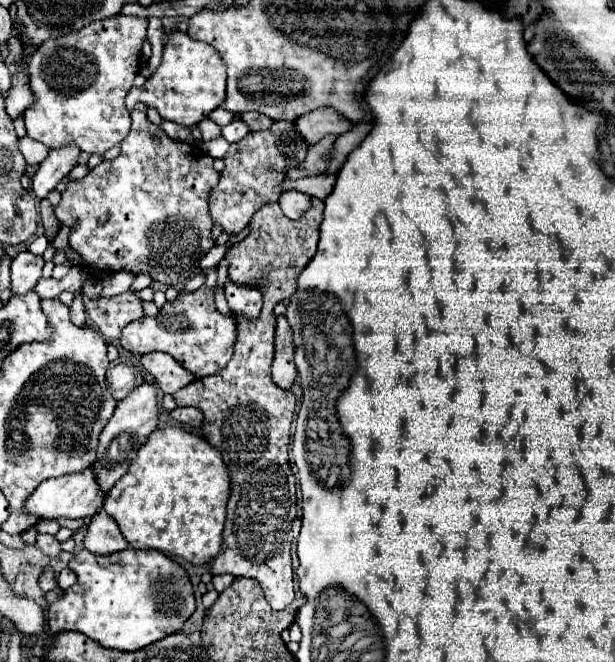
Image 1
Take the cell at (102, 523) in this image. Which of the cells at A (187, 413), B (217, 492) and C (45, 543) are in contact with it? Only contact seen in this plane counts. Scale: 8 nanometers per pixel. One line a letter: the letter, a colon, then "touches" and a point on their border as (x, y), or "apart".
A: apart
B: touches (118, 527)
C: apart

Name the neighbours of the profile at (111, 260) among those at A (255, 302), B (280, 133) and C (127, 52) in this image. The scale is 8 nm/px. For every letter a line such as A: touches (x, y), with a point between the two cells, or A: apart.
A: apart
B: touches (207, 200)
C: touches (130, 128)

